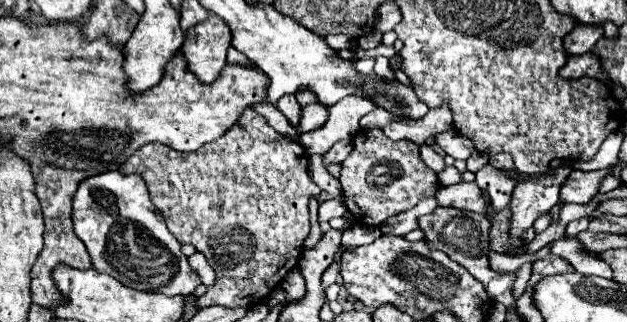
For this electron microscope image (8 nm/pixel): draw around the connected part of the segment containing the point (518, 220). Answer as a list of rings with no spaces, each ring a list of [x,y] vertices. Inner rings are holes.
[[[559,166],[553,178],[515,184],[509,202],[509,210],[513,212],[509,226],[509,240],[513,240],[513,248],[509,248],[507,252],[509,256],[525,254],[521,234],[529,226],[533,226],[533,222],[539,216],[547,214],[559,202],[559,188],[563,186],[569,172],[571,172],[569,166]]]

